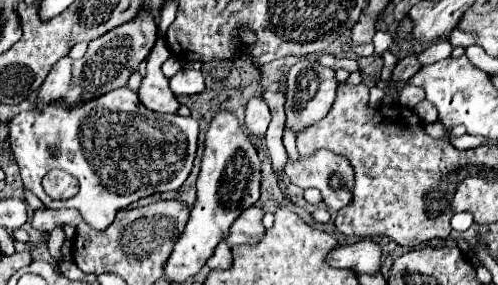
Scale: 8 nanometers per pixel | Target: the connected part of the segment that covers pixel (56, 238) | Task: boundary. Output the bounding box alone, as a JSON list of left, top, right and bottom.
[49,227,65,263]

